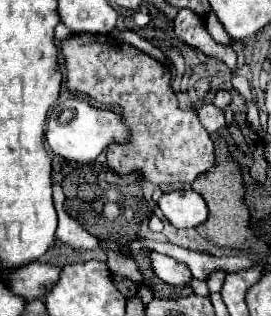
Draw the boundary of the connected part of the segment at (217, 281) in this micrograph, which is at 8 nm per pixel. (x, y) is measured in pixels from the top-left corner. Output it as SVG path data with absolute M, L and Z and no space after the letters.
M215 270L209 274L207 278L207 286L209 286L209 292L219 292L221 286L223 286L223 280L225 280L227 272L225 270Z

